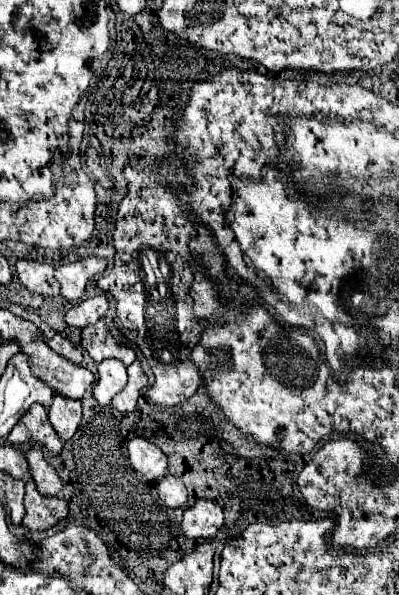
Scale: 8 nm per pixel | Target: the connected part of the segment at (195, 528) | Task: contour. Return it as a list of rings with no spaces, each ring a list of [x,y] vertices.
[[[198,499],[192,507],[184,511],[180,527],[188,539],[210,539],[216,535],[222,523],[222,507],[210,499]]]

